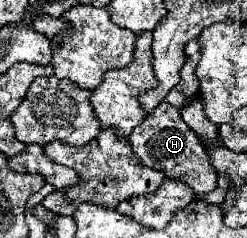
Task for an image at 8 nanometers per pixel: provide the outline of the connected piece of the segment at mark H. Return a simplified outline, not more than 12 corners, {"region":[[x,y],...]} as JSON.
{"region":[[160,102],[128,138],[134,156],[198,196],[216,188],[206,148]]}

